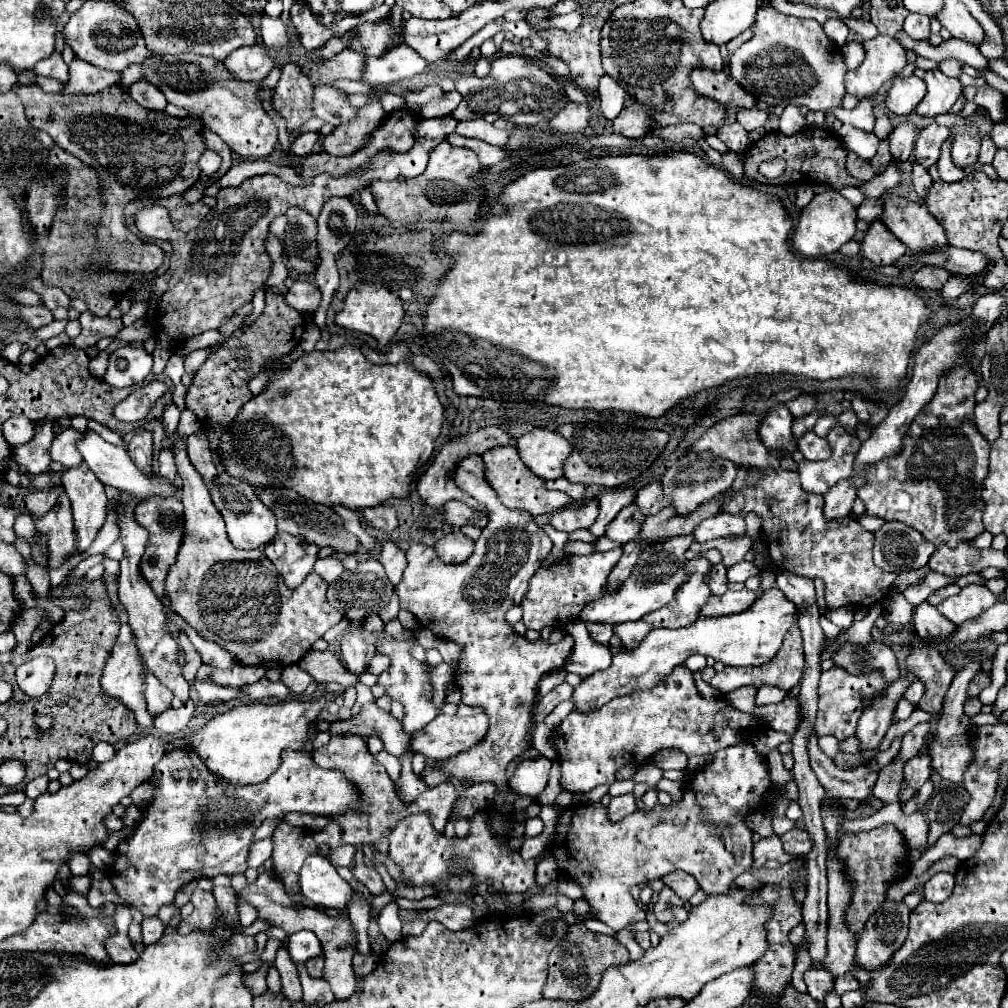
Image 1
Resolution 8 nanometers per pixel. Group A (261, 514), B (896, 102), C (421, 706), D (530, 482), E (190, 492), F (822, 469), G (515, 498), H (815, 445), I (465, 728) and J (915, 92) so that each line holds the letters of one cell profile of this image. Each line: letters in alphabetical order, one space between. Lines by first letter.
A
B J
C
D G
E
F
H
I

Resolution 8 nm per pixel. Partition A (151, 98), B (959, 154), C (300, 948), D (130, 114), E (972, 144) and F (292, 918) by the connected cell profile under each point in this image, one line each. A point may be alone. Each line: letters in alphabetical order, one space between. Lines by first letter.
A
B E
C
D
F

